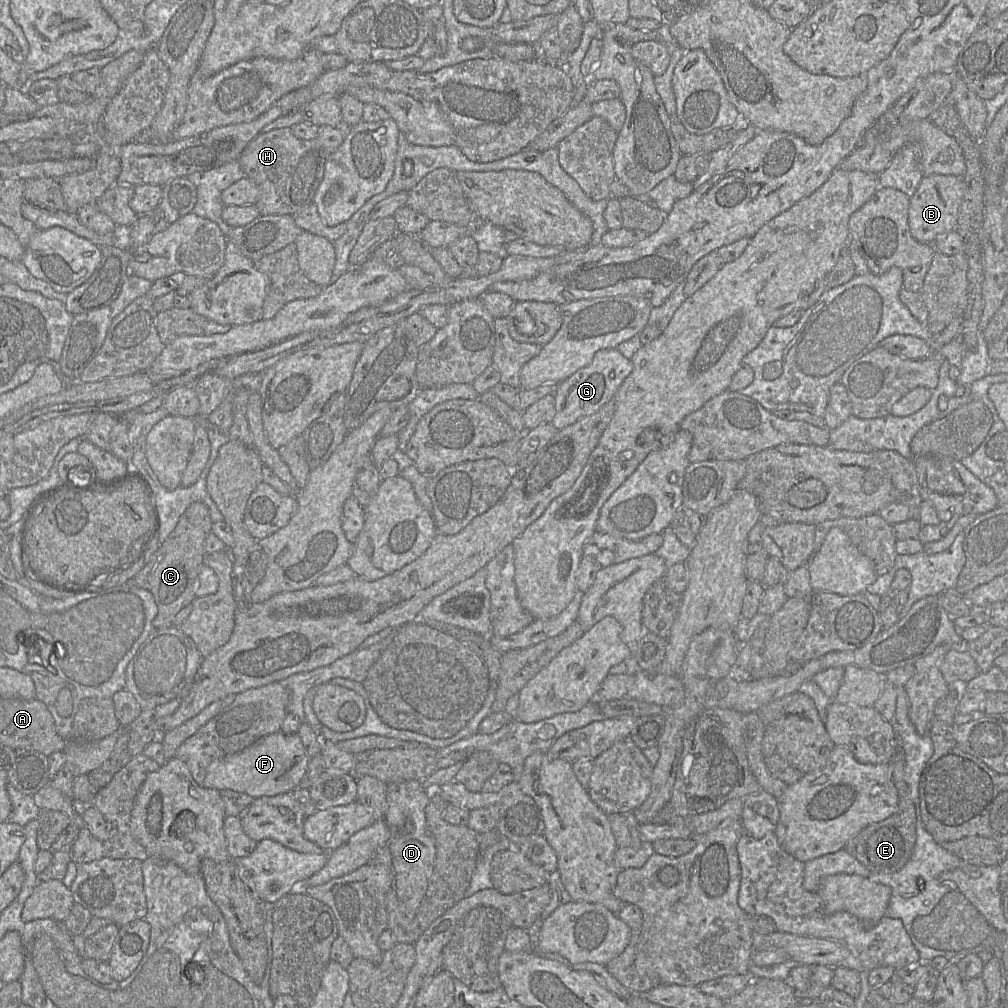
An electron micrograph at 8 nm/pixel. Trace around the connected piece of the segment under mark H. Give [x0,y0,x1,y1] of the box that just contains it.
[238,128,330,215]

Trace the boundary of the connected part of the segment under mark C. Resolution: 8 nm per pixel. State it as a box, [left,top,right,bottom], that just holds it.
[126,502,213,629]

